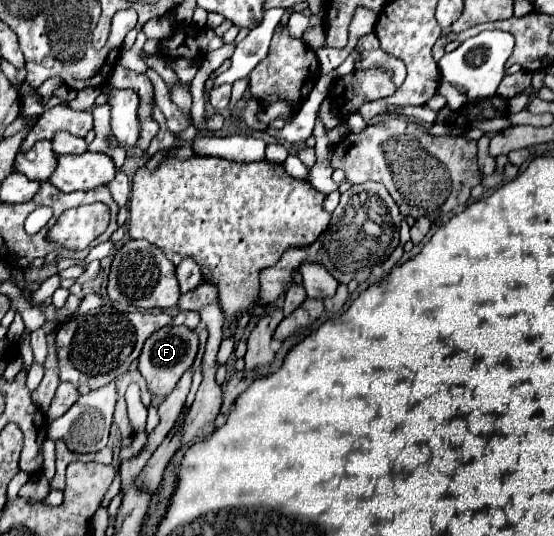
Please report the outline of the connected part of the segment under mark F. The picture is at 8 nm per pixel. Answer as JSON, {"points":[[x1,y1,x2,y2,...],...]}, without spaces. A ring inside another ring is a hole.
{"points":[[168,325,168,327,162,327,160,331,152,333,146,339,142,353,138,357,138,371,146,379,150,393,158,395,158,397,170,395,172,389,176,387,176,383,180,381,180,377,184,375,184,371,190,369,190,365,194,363,196,353,198,353,198,335,184,325,180,325,180,327]]}

